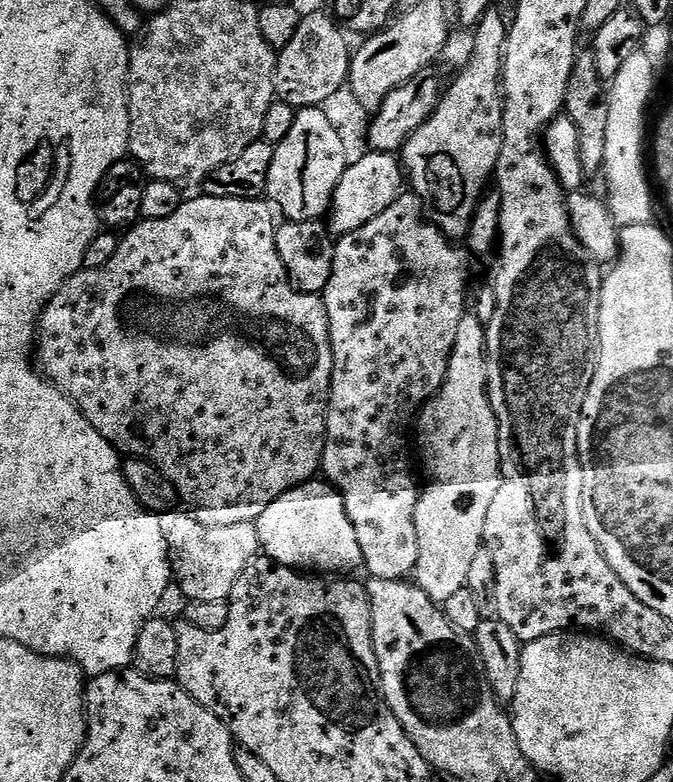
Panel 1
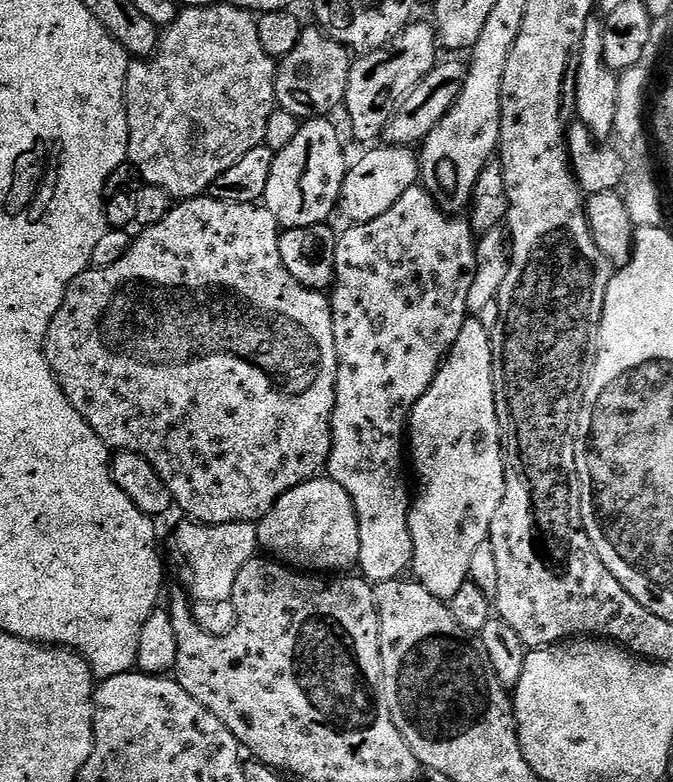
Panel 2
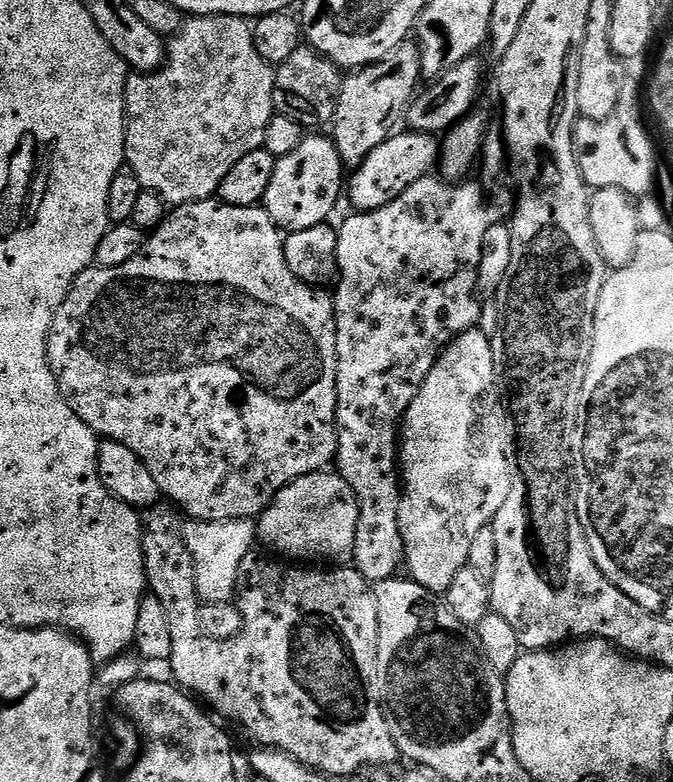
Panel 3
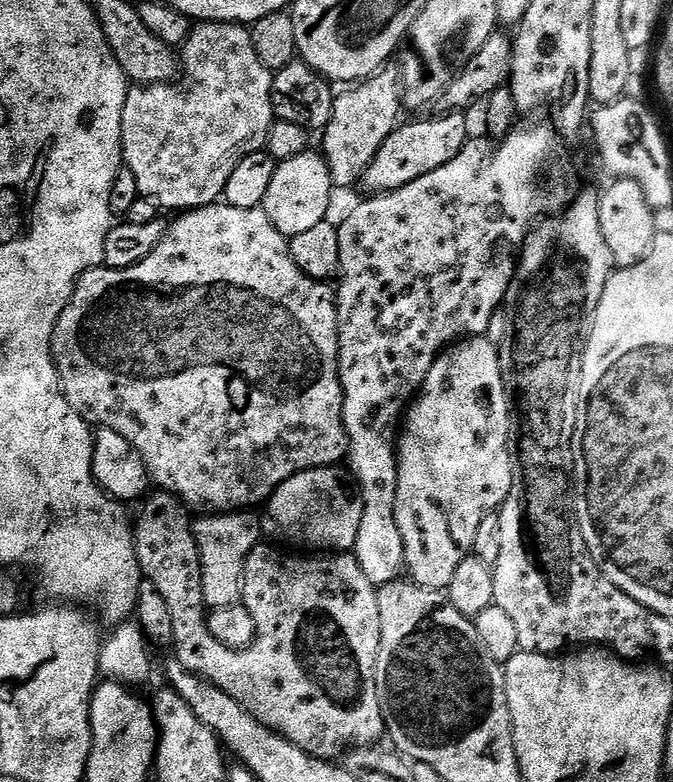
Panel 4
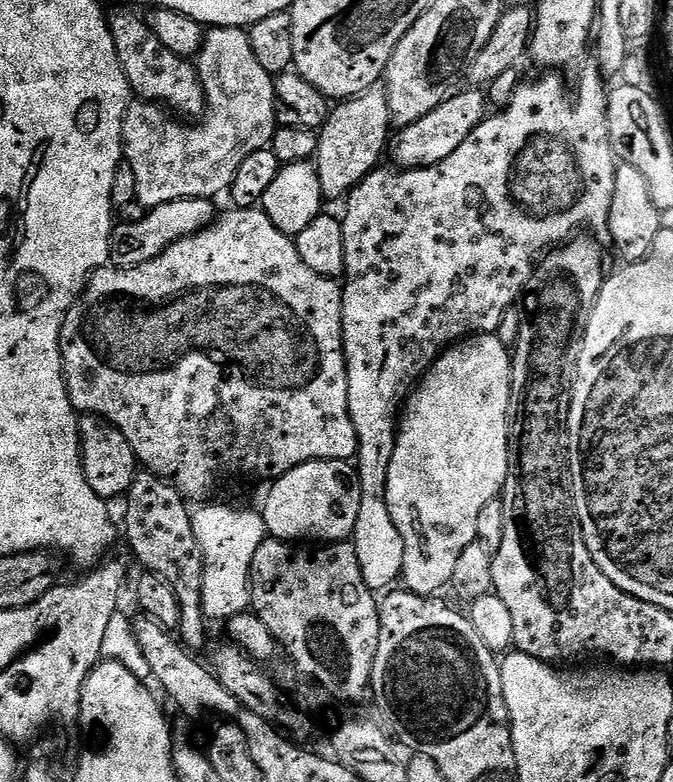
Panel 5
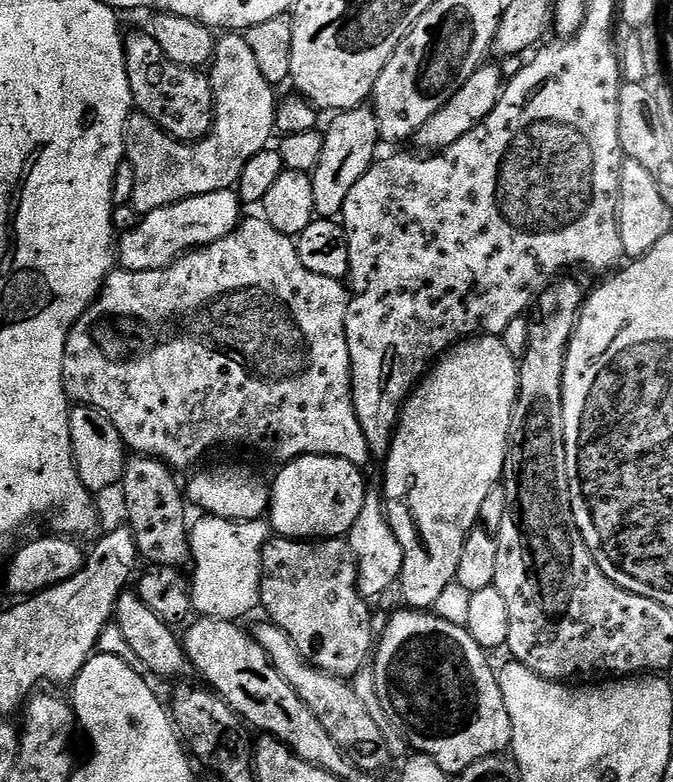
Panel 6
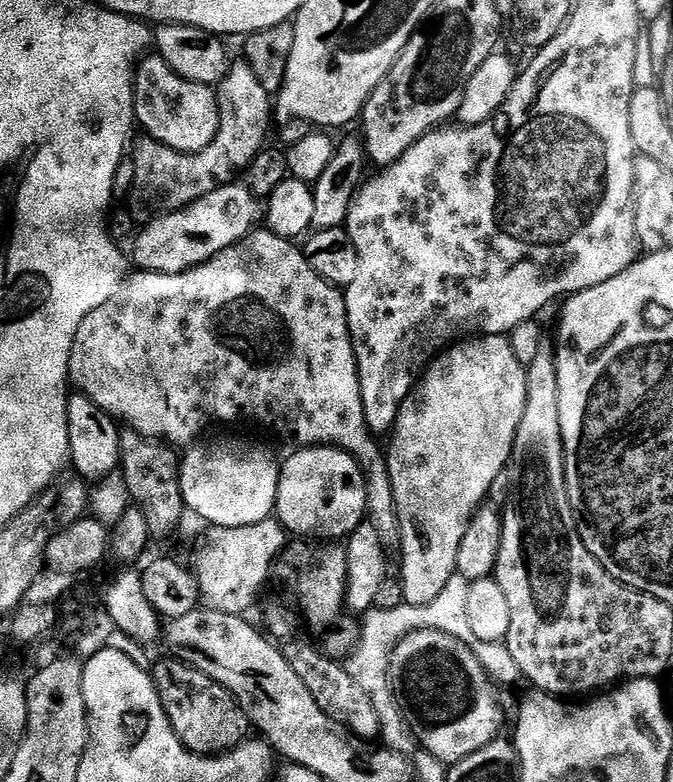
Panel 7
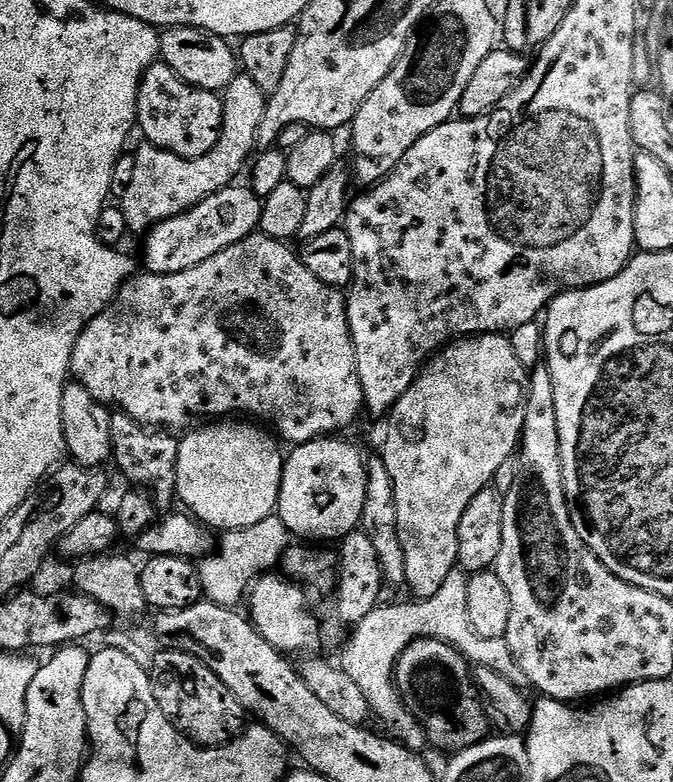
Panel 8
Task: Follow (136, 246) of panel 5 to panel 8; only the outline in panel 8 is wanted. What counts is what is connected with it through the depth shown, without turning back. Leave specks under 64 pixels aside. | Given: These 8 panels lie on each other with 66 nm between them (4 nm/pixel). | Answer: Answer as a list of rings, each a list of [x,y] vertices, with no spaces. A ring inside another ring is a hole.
[[[235,184],[215,192],[191,210],[162,220],[145,235],[144,262],[151,275],[168,275],[192,269],[200,262],[220,253],[226,246],[253,235],[259,227],[263,199],[249,185]]]

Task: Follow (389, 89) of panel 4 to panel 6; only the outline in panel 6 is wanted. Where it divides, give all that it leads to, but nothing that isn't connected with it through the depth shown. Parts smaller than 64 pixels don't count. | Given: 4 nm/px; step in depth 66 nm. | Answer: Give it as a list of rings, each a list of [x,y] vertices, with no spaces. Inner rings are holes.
[[[371,107],[351,108],[349,112],[333,115],[331,119],[332,125],[324,132],[322,158],[316,169],[310,173],[316,214],[320,218],[336,218],[343,213],[350,190],[354,190],[358,178],[372,169],[378,156],[376,144],[381,143],[378,118]]]

